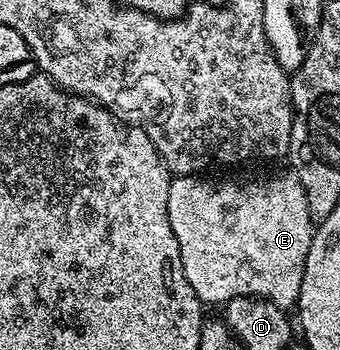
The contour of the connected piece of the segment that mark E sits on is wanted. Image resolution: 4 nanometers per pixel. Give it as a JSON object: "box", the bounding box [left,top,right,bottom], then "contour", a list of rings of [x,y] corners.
{"box":[166,174,314,310],"contour":[[[204,174],[195,176],[178,176],[170,186],[170,198],[166,202],[166,210],[170,214],[170,230],[174,230],[174,238],[178,238],[178,250],[182,254],[182,270],[186,274],[186,282],[198,294],[205,305],[223,306],[239,296],[257,296],[259,300],[274,302],[274,306],[285,310],[295,309],[302,290],[302,274],[306,270],[306,254],[310,254],[310,242],[314,225],[310,218],[310,206],[306,206],[306,190],[302,190],[302,182],[294,174],[276,176],[273,180],[264,180],[261,184],[235,184],[232,180],[207,180]]]}

